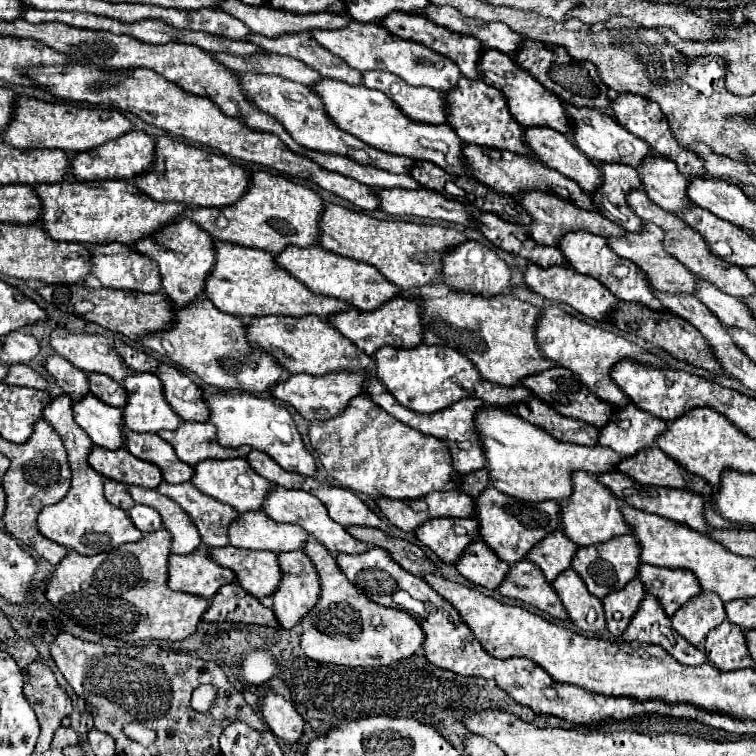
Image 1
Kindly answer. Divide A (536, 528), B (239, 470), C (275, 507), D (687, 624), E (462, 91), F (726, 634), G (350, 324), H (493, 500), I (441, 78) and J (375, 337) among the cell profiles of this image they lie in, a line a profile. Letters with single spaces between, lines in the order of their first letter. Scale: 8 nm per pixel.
A H
B
C
D
E
F
G J
I

